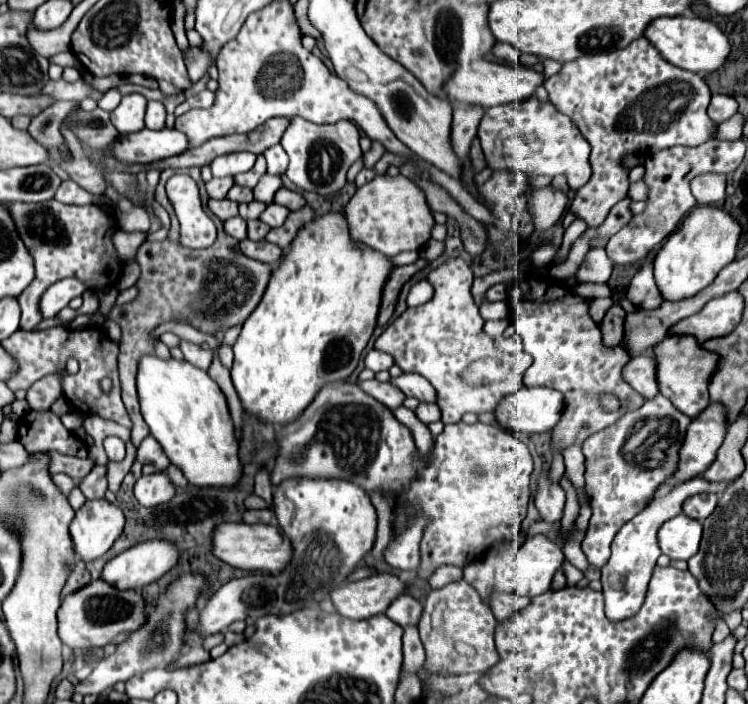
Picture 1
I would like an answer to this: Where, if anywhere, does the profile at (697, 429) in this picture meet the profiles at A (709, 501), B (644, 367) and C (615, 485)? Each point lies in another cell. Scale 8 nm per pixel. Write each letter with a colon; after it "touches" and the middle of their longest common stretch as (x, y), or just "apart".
A: apart
B: apart
C: touches (678, 458)

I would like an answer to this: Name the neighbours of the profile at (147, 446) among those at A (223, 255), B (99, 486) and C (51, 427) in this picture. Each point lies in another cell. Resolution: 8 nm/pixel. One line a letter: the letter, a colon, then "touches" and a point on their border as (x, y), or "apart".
A: touches (142, 440)
B: apart
C: apart

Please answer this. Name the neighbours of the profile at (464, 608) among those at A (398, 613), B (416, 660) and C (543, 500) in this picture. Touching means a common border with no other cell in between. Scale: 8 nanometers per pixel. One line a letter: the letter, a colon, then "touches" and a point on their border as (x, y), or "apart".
A: touches (421, 614)
B: touches (423, 646)
C: apart

